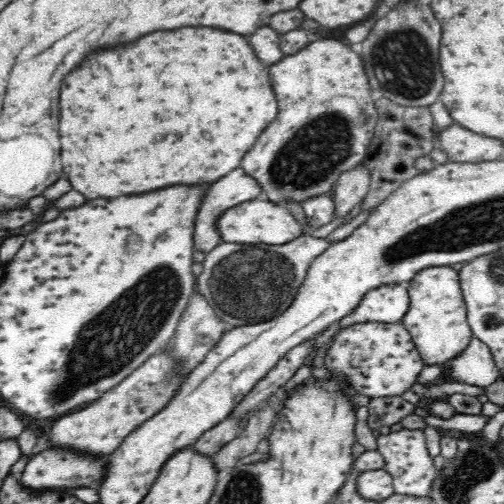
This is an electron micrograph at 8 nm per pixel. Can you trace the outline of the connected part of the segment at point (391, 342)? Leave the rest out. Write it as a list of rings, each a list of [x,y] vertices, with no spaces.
[[[358,323],[340,329],[331,342],[324,366],[331,374],[343,374],[356,393],[373,399],[401,396],[416,382],[425,364],[401,323]]]

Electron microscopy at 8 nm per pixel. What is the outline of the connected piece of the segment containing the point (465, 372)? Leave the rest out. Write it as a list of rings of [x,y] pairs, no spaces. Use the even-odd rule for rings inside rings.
[[[473,337],[470,344],[450,359],[446,367],[450,382],[487,387],[502,377],[489,346]]]

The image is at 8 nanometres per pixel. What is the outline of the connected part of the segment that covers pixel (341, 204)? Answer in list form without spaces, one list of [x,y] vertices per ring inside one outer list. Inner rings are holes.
[[[359,163],[340,175],[331,195],[334,203],[333,218],[345,218],[360,204],[368,192],[368,170]]]

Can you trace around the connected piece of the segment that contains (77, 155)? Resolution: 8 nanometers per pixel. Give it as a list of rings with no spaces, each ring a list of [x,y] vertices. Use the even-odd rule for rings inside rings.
[[[180,28],[172,32],[152,32],[132,44],[92,52],[92,56],[88,56],[84,64],[76,68],[76,72],[70,72],[70,76],[66,76],[62,84],[64,88],[60,92],[60,142],[62,142],[64,174],[72,182],[72,188],[82,192],[86,198],[118,198],[118,196],[142,194],[142,192],[166,188],[170,184],[216,182],[218,178],[226,176],[228,172],[240,166],[244,154],[254,146],[256,138],[278,114],[278,102],[274,92],[270,90],[272,86],[268,78],[268,64],[266,66],[260,64],[260,60],[256,58],[254,50],[250,48],[244,36],[236,36],[232,32],[220,32],[212,28]]]

